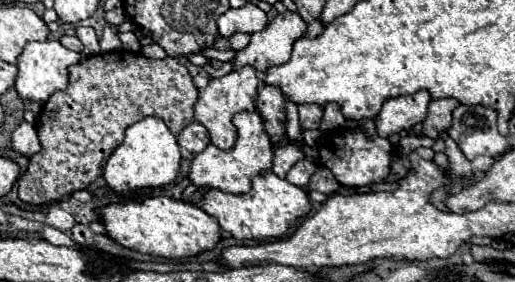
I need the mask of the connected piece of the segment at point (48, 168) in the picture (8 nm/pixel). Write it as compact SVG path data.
M117 50L117 52L87 56L81 62L69 66L67 70L69 70L67 88L55 92L47 100L47 104L41 106L41 112L37 118L39 122L35 122L41 150L29 158L27 172L19 178L19 188L17 188L19 198L31 206L49 206L77 190L87 190L89 184L101 176L107 158L123 142L125 130L131 124L147 116L157 116L167 124L167 128L173 134L179 134L185 126L193 122L197 88L193 86L187 66L179 58L167 56L163 60L153 60L153 58L145 58L139 52L133 54L133 52Z

